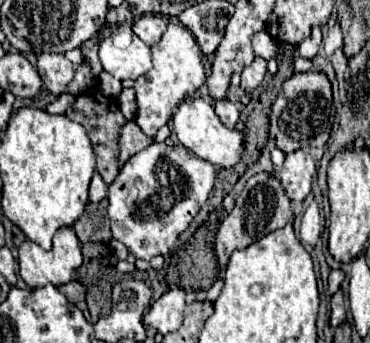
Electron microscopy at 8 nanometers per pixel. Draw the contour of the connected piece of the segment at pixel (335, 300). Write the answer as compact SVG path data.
M341 289L331 297L331 327L339 327L345 321L345 305L343 305L343 293Z

